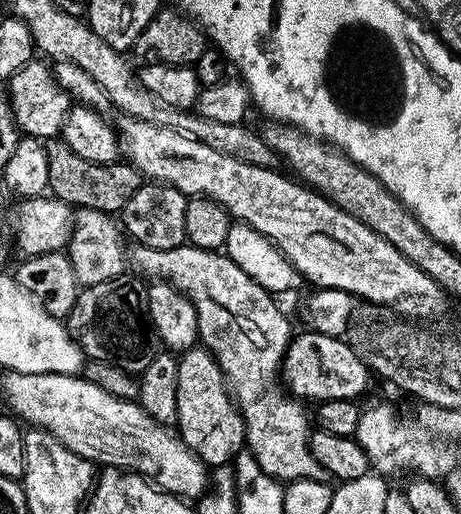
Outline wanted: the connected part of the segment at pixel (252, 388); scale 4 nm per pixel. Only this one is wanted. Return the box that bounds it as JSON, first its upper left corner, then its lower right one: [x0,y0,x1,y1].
[130,245,330,483]

